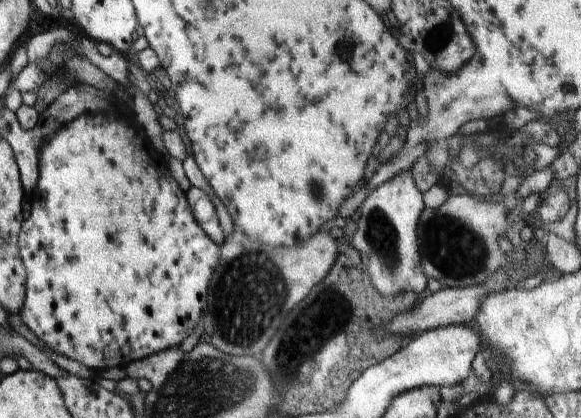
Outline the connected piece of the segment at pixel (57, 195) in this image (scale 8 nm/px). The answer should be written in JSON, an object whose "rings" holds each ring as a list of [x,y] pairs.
{"rings":[[[117,111],[116,115],[111,117],[105,113],[102,116],[79,115],[59,127],[53,133],[53,137],[47,137],[39,143],[39,178],[32,194],[29,219],[23,221],[18,236],[18,249],[27,273],[24,305],[18,315],[22,323],[54,352],[78,361],[97,373],[115,367],[125,369],[133,361],[179,348],[201,318],[205,319],[209,280],[213,277],[220,258],[220,246],[205,233],[192,216],[193,212],[187,205],[188,199],[185,199],[183,191],[181,197],[177,197],[175,191],[169,189],[165,179],[159,178],[158,156],[135,119],[118,116]]]}

